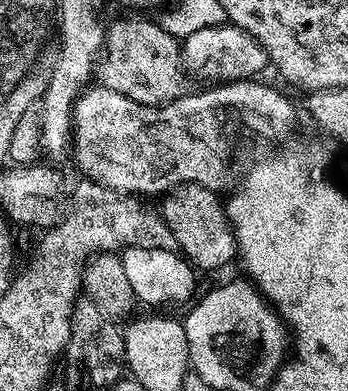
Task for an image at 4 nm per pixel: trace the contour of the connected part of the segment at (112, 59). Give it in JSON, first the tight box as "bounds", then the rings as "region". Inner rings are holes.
{"bounds":[101,19,185,105],"region":[[[123,19],[110,22],[101,54],[102,85],[142,105],[168,105],[184,96],[185,68],[180,38],[163,30],[154,20]]]}

